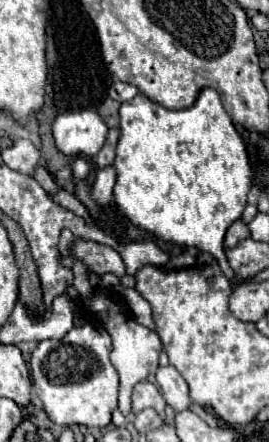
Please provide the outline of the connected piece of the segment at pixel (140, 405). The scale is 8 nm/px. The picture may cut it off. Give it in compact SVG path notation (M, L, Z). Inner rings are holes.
M139 381L133 387L131 399L133 399L133 411L143 411L145 407L157 407L157 411L161 411L161 415L165 411L165 399L155 383Z

